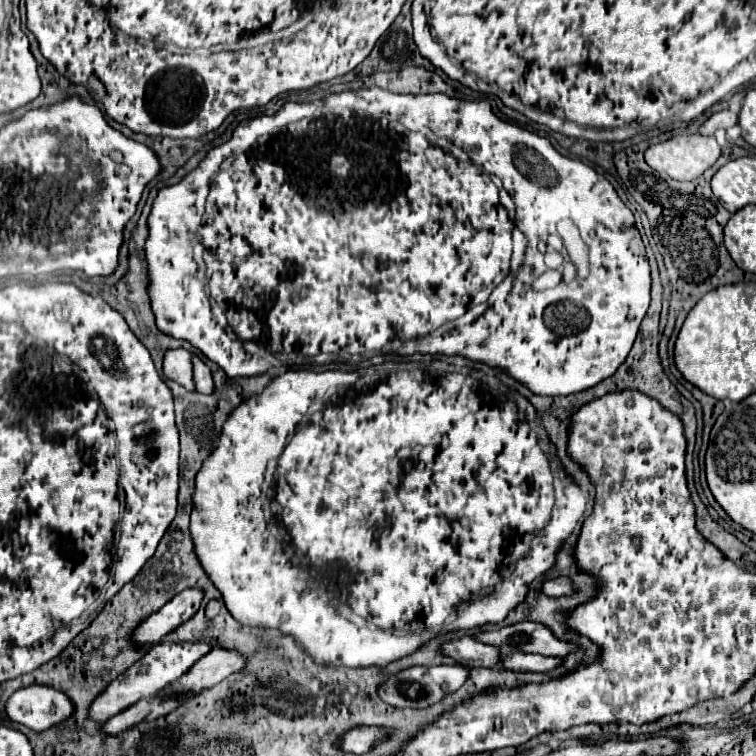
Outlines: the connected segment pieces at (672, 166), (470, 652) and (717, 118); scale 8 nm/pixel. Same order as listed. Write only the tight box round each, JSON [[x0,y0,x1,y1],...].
[[646,134,720,180],[440,638,500,668],[700,110,738,134]]

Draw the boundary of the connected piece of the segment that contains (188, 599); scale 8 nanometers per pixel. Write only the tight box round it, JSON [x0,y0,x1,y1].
[134,588,204,644]

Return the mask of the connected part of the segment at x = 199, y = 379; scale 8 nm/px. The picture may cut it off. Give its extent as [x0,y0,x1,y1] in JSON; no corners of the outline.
[192,358,216,396]

